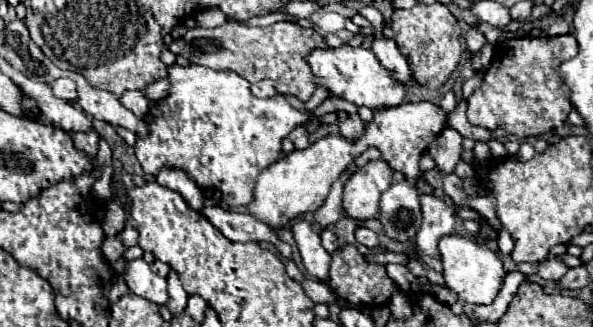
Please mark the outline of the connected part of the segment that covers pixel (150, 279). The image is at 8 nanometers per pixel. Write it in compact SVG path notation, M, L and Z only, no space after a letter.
M142 259L128 261L122 277L126 279L128 287L136 295L140 295L140 297L144 297L144 299L148 299L148 301L152 301L156 305L166 305L166 301L168 301L166 279L152 273L152 269L150 269L150 265L146 261L142 261Z

